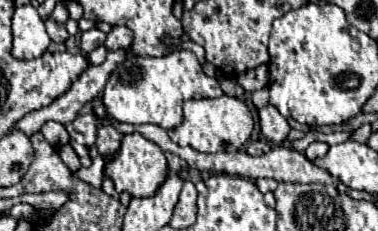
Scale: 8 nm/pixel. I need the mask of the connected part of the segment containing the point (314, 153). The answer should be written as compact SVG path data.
M313 142L308 149L306 149L306 157L308 159L320 159L322 155L326 155L329 150L329 145L324 142Z

